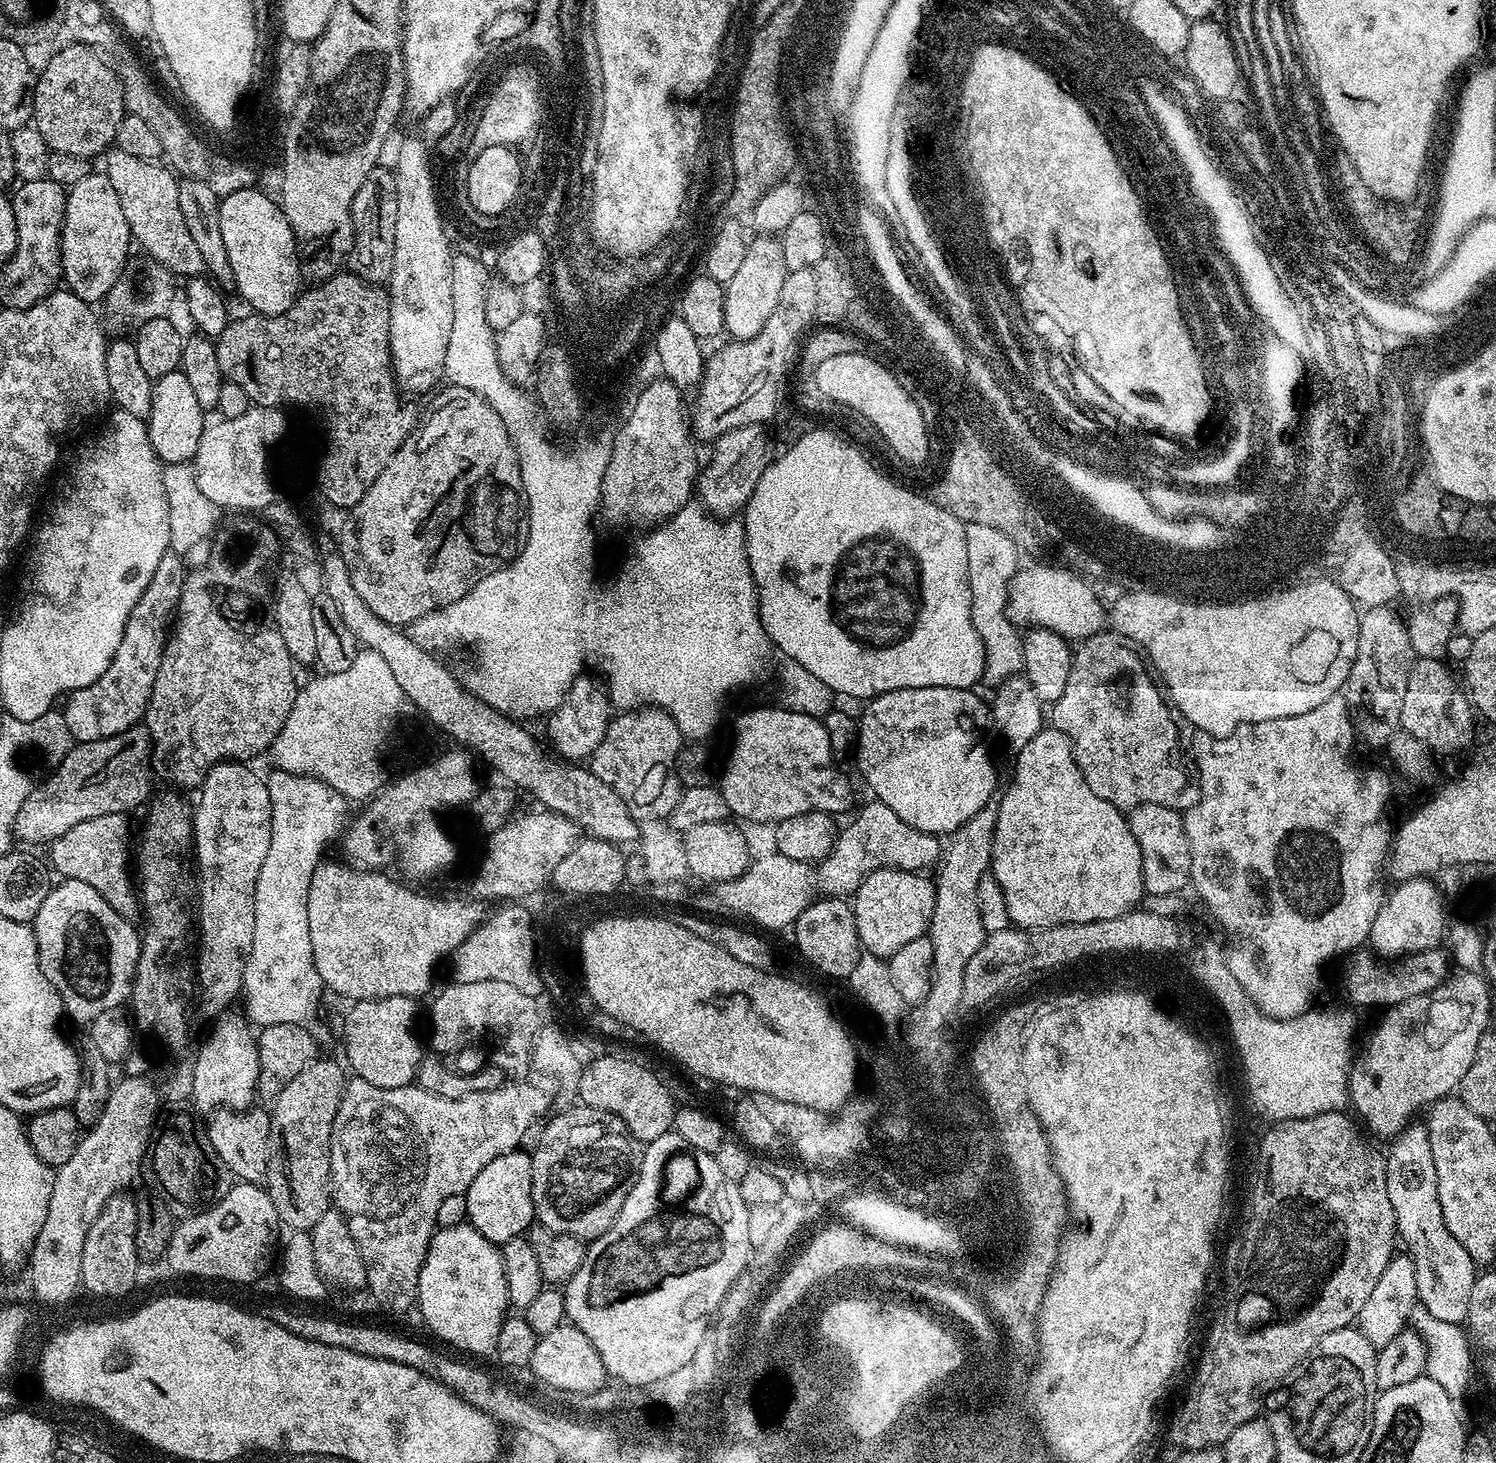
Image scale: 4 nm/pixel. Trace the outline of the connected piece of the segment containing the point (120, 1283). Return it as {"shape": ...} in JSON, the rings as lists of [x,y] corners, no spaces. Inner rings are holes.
{"shape":[[[130,1194],[111,1196],[102,1206],[98,1218],[90,1226],[82,1246],[80,1283],[87,1295],[93,1292],[118,1293],[132,1283],[132,1237],[136,1234],[136,1196]]]}

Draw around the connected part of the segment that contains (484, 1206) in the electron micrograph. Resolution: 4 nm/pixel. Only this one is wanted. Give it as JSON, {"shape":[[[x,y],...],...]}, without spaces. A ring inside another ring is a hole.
{"shape":[[[527,1151],[507,1152],[470,1182],[466,1198],[467,1223],[491,1244],[502,1246],[515,1236],[524,1236],[533,1227],[536,1211],[532,1201],[532,1157]]]}

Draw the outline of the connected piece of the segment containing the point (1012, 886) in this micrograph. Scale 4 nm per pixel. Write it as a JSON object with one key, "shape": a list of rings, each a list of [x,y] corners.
{"shape":[[[1045,726],[1034,738],[1030,738],[1015,753],[1016,769],[1012,772],[1012,785],[1004,792],[1000,804],[995,805],[996,829],[992,843],[992,862],[990,873],[997,880],[998,886],[1005,898],[1005,908],[1009,921],[1018,928],[1051,928],[1058,924],[1073,924],[1074,922],[1094,922],[1106,918],[1118,918],[1122,914],[1133,911],[1140,899],[1145,899],[1144,871],[1142,870],[1142,854],[1138,850],[1138,842],[1134,842],[1134,834],[1130,834],[1130,826],[1125,813],[1115,808],[1110,802],[1098,798],[1090,786],[1086,786],[1086,778],[1078,766],[1076,756],[1072,752],[1072,744],[1058,729]]]}

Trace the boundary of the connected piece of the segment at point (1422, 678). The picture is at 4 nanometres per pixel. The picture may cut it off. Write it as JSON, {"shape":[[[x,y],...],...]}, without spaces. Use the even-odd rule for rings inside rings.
{"shape":[[[1413,659],[1406,678],[1406,698],[1402,698],[1400,723],[1403,731],[1408,731],[1407,735],[1423,744],[1429,753],[1441,752],[1444,756],[1452,756],[1463,748],[1473,747],[1472,735],[1476,732],[1477,717],[1457,673],[1455,676],[1447,666],[1443,659]]]}

